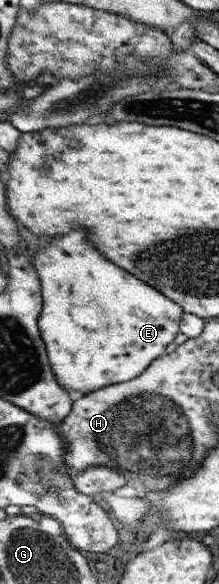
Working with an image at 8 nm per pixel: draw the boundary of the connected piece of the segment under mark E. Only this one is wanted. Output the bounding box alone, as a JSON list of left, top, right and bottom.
[26,229,183,397]

